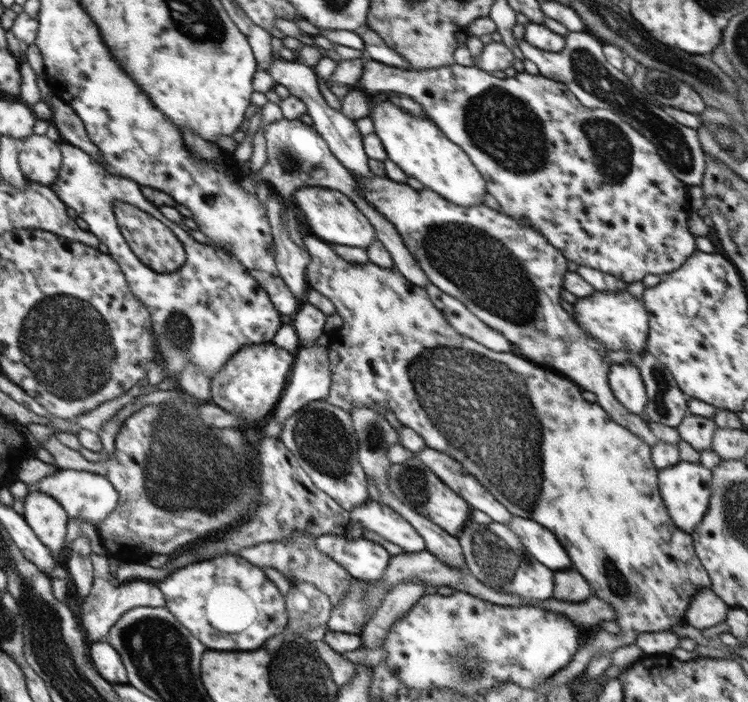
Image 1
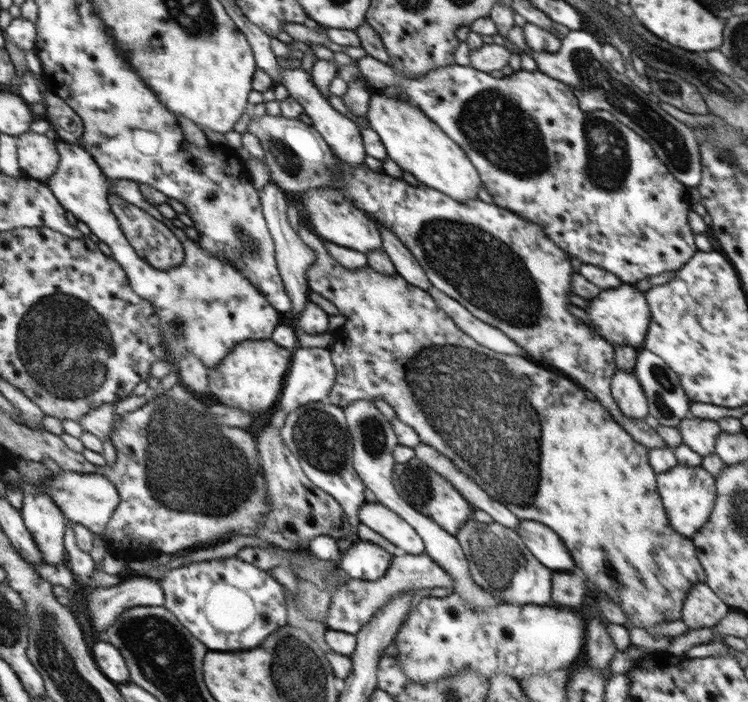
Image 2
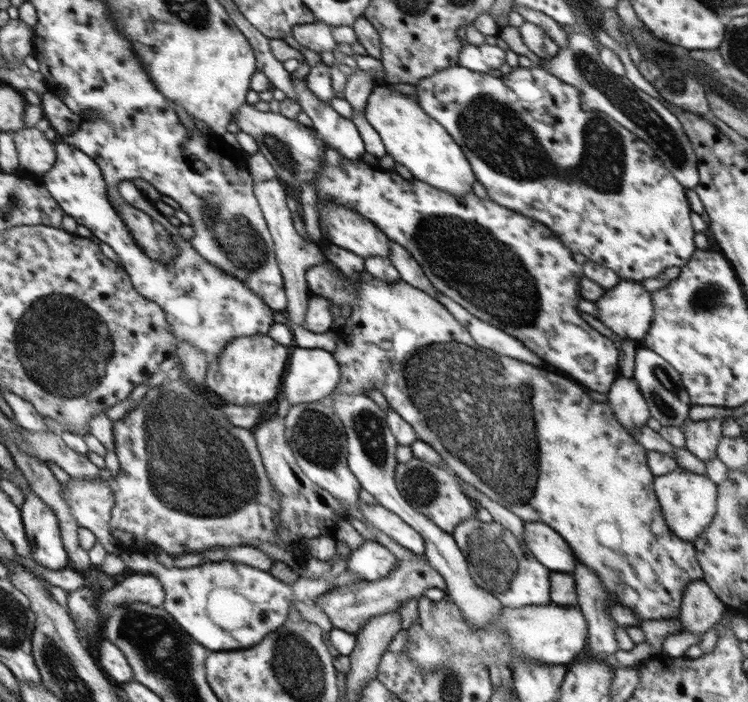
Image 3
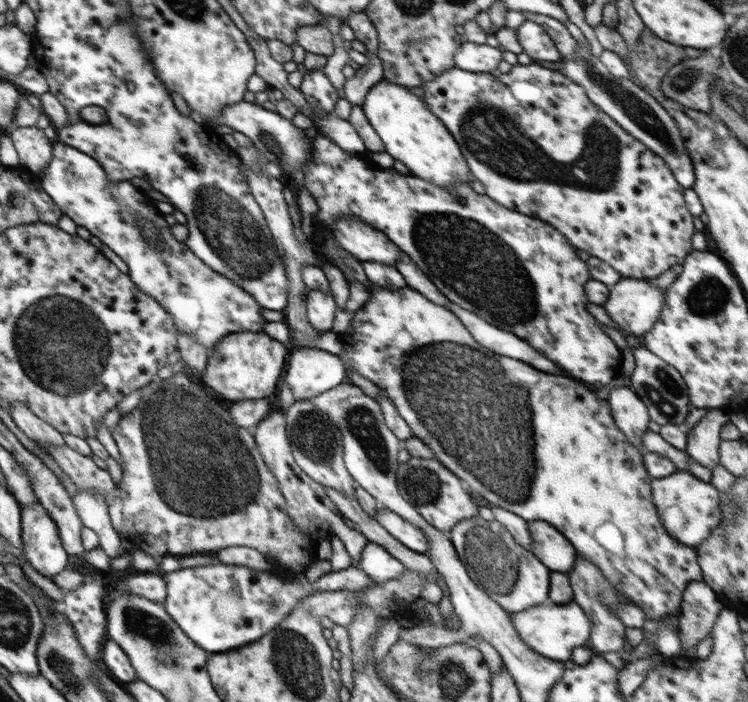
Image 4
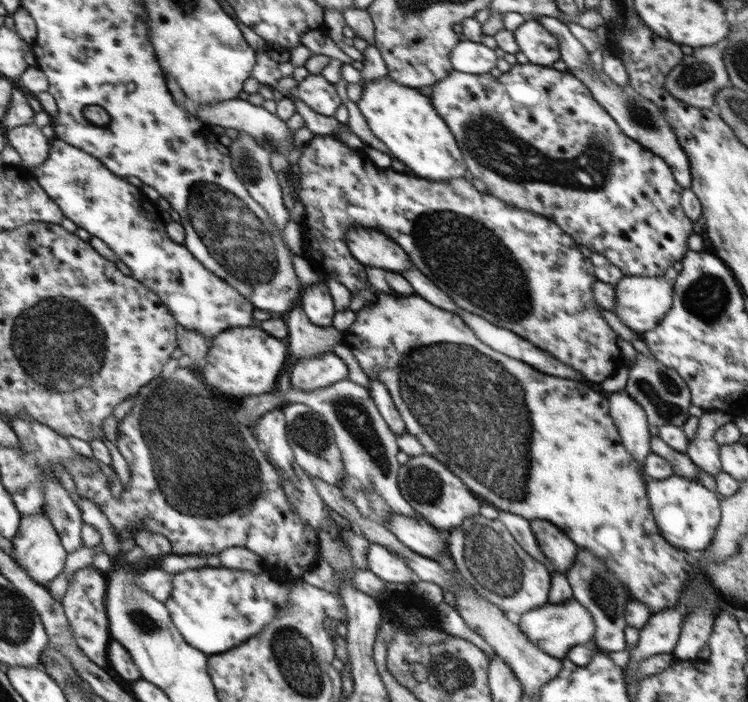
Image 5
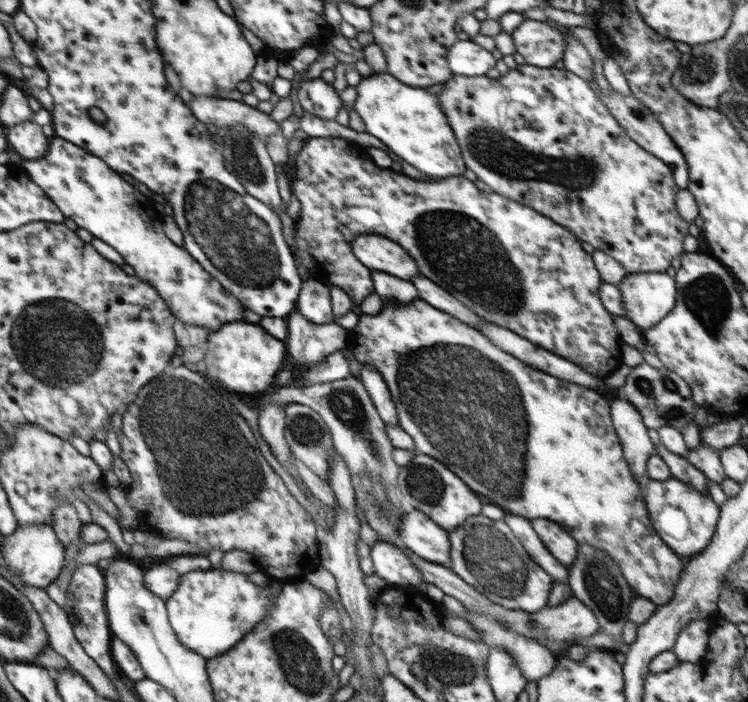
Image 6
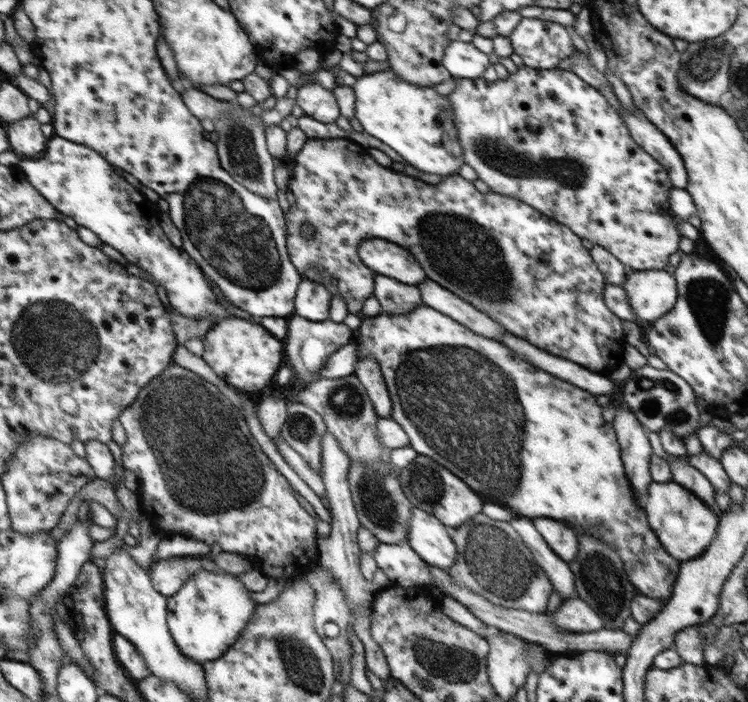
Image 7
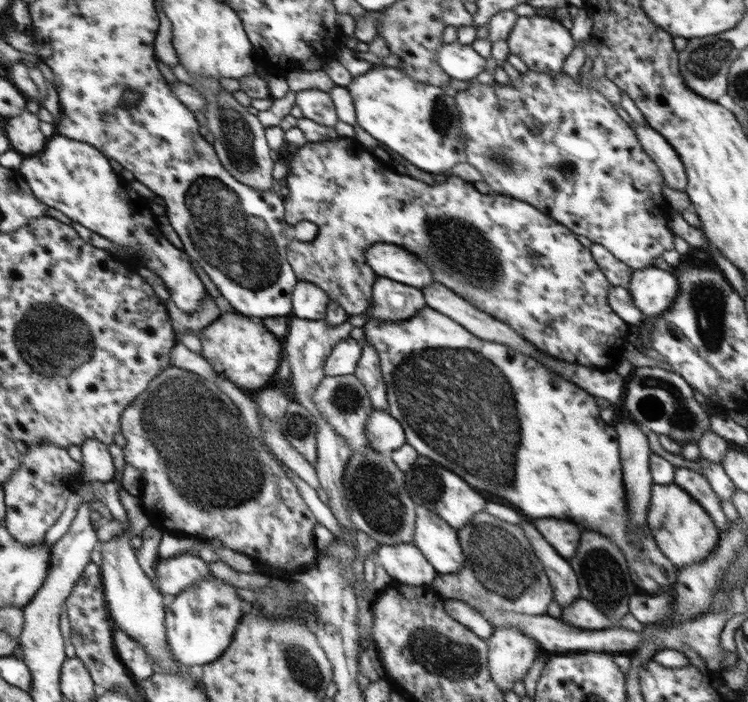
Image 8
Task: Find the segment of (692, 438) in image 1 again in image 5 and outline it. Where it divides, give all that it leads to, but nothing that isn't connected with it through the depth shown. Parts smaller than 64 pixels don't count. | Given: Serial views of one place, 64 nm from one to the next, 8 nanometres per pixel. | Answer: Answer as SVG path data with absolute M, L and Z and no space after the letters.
M720 410L702 411L699 413L699 425L695 430L694 439L689 440L685 453L690 460L702 470L716 476L722 471L719 459L719 444L715 432L732 420L732 417Z

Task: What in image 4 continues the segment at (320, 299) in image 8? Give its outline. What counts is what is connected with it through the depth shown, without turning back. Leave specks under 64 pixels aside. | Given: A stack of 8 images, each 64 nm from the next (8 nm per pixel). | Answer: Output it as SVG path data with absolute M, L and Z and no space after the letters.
M310 289L307 293L306 304L309 323L316 330L330 331L338 307L332 294Z

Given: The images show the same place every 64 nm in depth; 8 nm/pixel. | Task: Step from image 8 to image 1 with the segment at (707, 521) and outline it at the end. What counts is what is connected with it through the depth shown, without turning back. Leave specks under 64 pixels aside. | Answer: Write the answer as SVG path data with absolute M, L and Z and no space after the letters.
M680 461L674 466L668 466L668 468L657 471L657 479L661 497L674 524L680 530L691 534L702 522L709 507L712 482L711 470L702 466L699 461Z

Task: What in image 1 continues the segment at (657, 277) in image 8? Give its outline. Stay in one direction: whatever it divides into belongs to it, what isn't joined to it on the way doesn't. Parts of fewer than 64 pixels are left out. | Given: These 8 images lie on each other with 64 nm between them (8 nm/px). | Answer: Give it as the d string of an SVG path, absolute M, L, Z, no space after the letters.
M627 290L622 292L594 291L574 303L577 325L607 350L623 350L640 355L646 352L649 322L643 301L634 298Z

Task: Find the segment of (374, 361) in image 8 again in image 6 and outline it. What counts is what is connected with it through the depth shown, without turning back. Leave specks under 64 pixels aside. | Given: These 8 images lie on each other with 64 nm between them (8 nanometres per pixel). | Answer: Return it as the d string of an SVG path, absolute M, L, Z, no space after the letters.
M362 364L362 366L360 381L369 392L380 418L387 424L399 425L396 407L382 374L369 364Z

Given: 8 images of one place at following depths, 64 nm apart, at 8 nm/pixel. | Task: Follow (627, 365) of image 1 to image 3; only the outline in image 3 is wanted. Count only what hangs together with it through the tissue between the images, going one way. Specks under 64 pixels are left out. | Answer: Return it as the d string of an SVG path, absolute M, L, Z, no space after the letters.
M618 374L606 396L618 422L630 434L639 426L646 425L651 417L649 406L632 377Z

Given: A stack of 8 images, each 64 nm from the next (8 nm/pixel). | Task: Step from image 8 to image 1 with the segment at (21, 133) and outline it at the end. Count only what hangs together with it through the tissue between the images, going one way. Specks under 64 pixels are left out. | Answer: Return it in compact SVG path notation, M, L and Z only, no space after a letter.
M34 133L33 137L19 141L19 145L18 162L27 181L52 187L61 173L60 162L63 162L56 141Z

